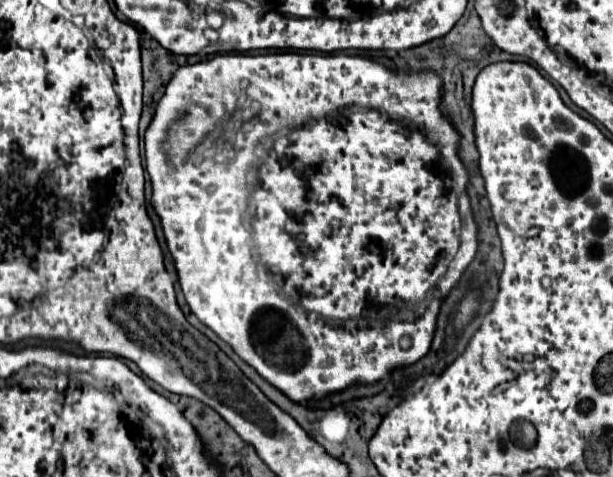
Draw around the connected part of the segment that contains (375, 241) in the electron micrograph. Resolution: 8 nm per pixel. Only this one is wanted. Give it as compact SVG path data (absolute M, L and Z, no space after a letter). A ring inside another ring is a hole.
M294 52L266 55L225 53L216 54L207 61L201 61L195 65L181 67L171 77L165 89L165 95L161 97L155 109L153 121L145 133L145 159L147 159L147 171L153 185L151 203L157 215L161 217L167 247L175 259L179 283L185 293L187 305L197 315L197 319L209 329L213 329L227 345L231 345L243 361L255 367L255 371L261 377L265 377L271 385L275 385L279 391L283 391L289 399L297 403L305 403L307 399L313 399L313 397L317 399L325 397L327 393L341 391L357 381L375 383L377 379L385 377L391 369L403 367L421 359L429 351L429 341L433 339L435 319L437 319L441 299L451 291L451 287L457 281L461 280L461 273L464 273L475 257L477 225L471 217L470 200L466 192L469 176L463 162L459 161L458 147L461 136L455 133L453 125L437 109L439 89L441 89L441 77L433 73L425 73L425 71L393 73L387 67L371 61L371 58L367 56ZM297 127L301 127L301 133L307 133L307 139L297 139L297 135L289 135ZM425 291L429 291L425 311L415 319L409 319L409 321L381 319L377 315L373 325L365 329L355 329L355 335L353 335L353 329L337 327L341 323L357 321L365 307L389 305L395 301L409 303L409 299L421 299ZM292 293L300 293L301 305L307 311L301 305L293 303Z

